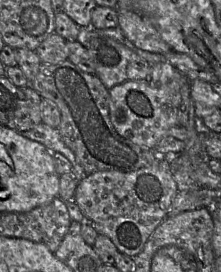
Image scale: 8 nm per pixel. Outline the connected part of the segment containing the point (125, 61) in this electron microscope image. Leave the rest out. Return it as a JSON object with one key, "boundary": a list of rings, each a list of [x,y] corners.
{"boundary":[[[96,37],[88,43],[95,76],[109,90],[126,81],[147,78],[151,66],[124,44],[108,37]]]}

